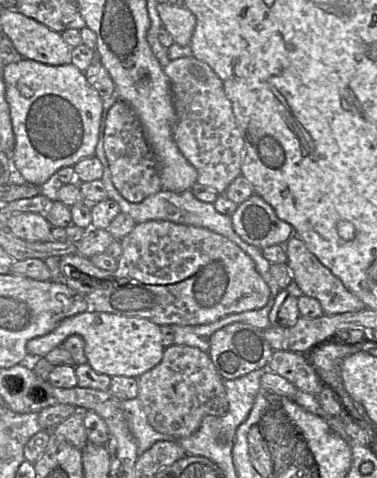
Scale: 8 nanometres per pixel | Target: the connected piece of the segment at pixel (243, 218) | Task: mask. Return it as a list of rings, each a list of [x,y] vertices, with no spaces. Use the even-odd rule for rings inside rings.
[[[253,194],[239,204],[231,216],[234,231],[248,244],[261,250],[272,245],[285,245],[294,236],[294,228],[277,217],[274,209],[261,196]]]

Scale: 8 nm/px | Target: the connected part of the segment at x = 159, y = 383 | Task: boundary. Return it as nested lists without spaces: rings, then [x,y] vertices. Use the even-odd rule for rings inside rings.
[[[187,345],[165,347],[159,364],[137,378],[138,398],[149,424],[176,439],[195,433],[205,416],[223,416],[229,409],[224,378],[218,373],[208,353]]]

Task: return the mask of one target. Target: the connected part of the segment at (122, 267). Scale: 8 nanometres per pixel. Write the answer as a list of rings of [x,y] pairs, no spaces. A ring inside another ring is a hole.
[[[151,220],[136,224],[133,230],[120,240],[122,253],[118,258],[115,270],[103,270],[96,267],[90,259],[79,254],[68,254],[59,258],[61,281],[71,289],[79,293],[88,302],[90,309],[98,312],[108,312],[123,316],[134,316],[149,319],[151,322],[161,325],[192,326],[212,323],[230,314],[241,313],[263,308],[269,301],[270,288],[256,269],[253,259],[237,244],[228,238],[213,232],[207,228],[177,224],[166,220]]]

